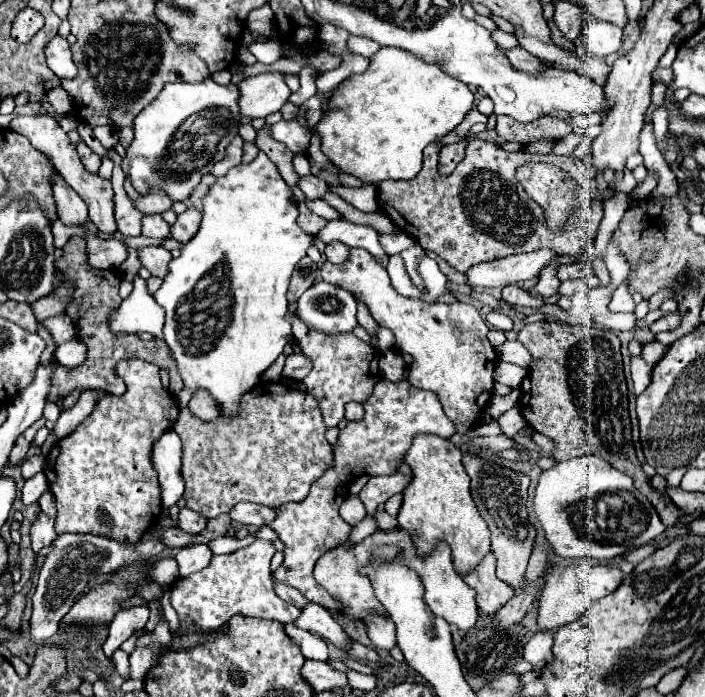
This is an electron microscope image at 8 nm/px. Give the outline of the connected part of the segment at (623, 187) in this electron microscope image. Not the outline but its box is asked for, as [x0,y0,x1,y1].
[614,168,636,193]

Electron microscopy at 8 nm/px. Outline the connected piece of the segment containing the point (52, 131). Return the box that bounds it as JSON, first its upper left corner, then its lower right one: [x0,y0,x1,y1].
[10,116,116,234]

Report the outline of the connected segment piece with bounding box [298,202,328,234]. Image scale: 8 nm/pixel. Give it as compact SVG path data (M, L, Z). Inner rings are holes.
M302 202L298 204L298 210L300 210L300 214L298 214L298 226L300 226L304 232L308 232L308 234L318 234L318 232L326 226L326 222L328 222L328 220L324 220L324 218L312 214L312 212L306 208L306 204L302 204Z

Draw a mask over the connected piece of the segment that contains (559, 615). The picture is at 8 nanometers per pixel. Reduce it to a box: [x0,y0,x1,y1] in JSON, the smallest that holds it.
[538,566,590,632]

